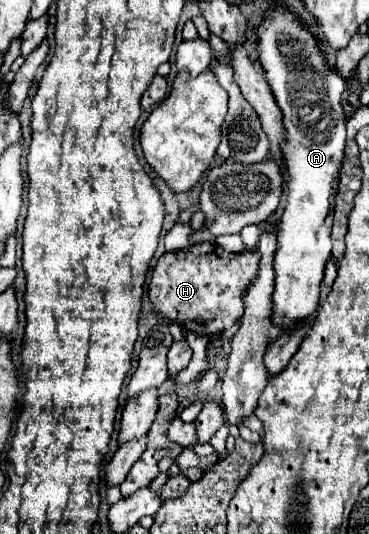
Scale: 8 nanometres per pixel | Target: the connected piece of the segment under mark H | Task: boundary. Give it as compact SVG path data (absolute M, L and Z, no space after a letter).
M197 243L183 251L163 253L153 269L149 299L155 311L175 319L181 329L215 335L233 327L243 315L243 287L259 271L259 251L229 253L217 243Z

